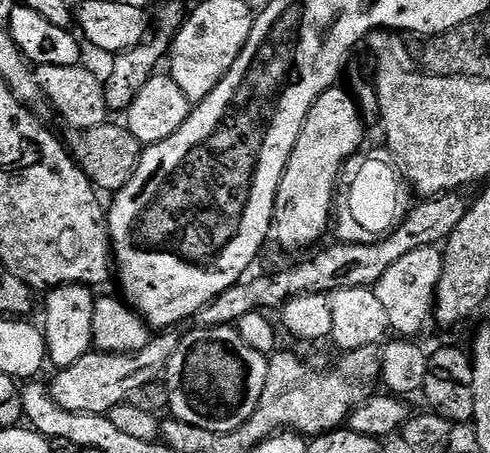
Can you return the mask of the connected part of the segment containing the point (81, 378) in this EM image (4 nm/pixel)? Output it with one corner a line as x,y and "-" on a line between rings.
161,332
143,348
143,352
134,354
105,354
94,349
84,354
75,364
57,370
51,381
51,393
57,405
69,412
80,414
108,415
111,408
130,401
136,390
149,386
157,377
169,369
169,361
175,352
179,338
173,332

